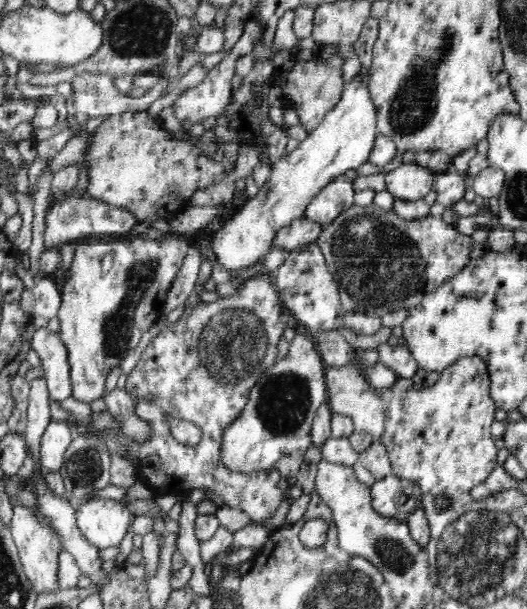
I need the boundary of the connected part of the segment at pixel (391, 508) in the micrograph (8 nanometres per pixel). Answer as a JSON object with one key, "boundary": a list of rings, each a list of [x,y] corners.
{"boundary":[[[392,473],[370,487],[370,496],[375,511],[403,521],[422,507],[420,487],[415,482]]]}

